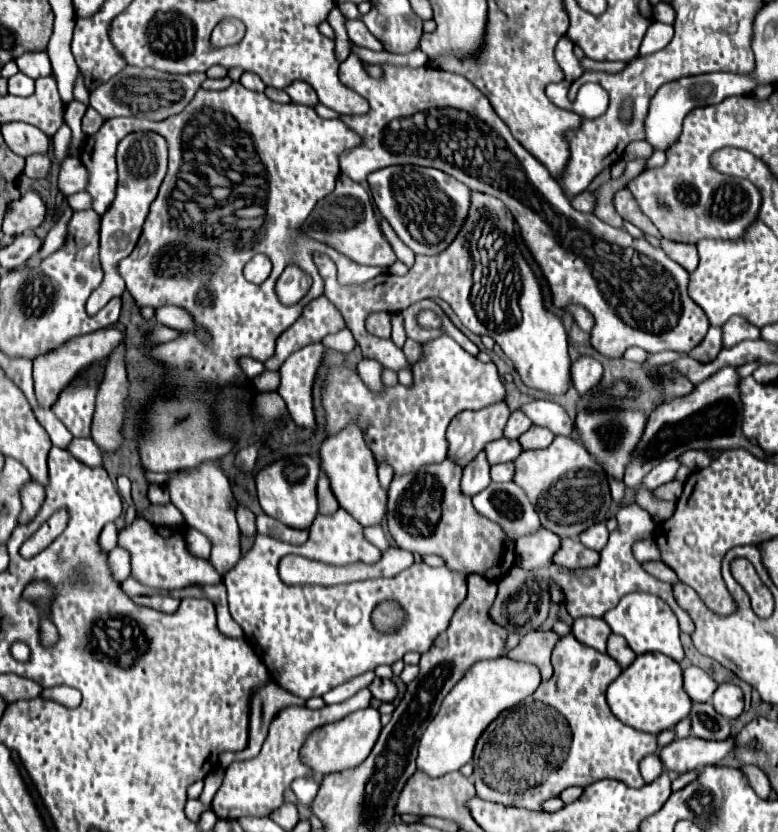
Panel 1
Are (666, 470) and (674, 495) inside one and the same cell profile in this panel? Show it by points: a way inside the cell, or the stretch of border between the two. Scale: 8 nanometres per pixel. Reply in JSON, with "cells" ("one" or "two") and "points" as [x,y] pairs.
{"cells":"two","points":[[652,492],[661,485],[664,485],[665,483],[668,483],[675,479]]}

